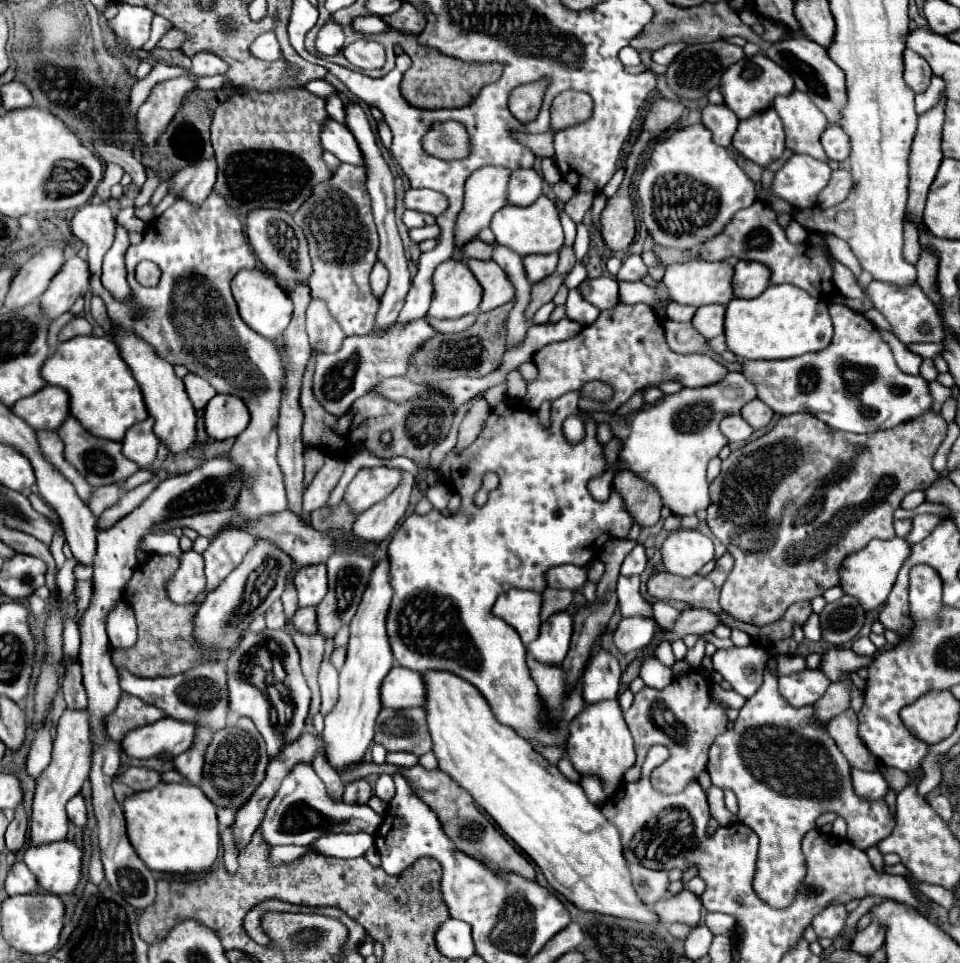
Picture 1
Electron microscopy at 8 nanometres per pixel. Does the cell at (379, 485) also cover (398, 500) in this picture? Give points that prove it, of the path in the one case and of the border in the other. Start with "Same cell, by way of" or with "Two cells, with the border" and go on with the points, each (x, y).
Two cells, with the border (356, 517), (362, 514), (362, 512), (368, 511), (378, 502), (384, 501), (384, 498), (387, 498), (396, 489), (396, 486), (399, 486), (400, 470)

